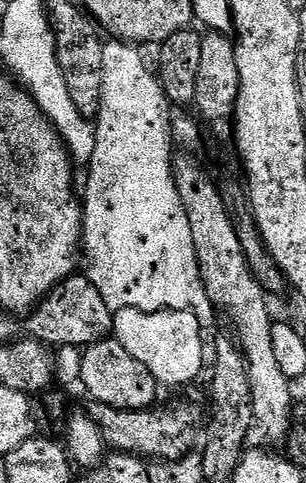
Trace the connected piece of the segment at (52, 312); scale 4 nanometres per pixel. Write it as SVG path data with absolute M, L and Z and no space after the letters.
M75 274L62 280L41 303L27 315L27 335L43 344L56 346L79 346L85 348L111 335L113 309L107 306L95 284L84 274Z

